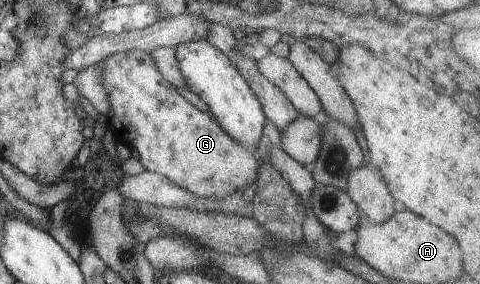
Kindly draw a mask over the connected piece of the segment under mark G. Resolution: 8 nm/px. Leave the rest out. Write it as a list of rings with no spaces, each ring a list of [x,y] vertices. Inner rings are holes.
[[[129,50],[109,56],[101,62],[104,63],[102,83],[111,109],[107,114],[109,131],[118,143],[139,153],[139,161],[145,170],[164,176],[197,197],[214,199],[227,197],[237,189],[245,190],[247,185],[257,180],[261,163],[256,160],[254,153],[233,140],[209,112],[200,111],[181,96],[178,89],[161,76],[149,52]]]

